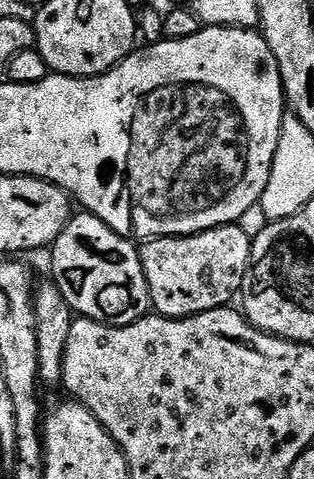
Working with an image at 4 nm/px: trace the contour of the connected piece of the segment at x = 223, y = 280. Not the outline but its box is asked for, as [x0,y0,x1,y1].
[140,224,251,318]

